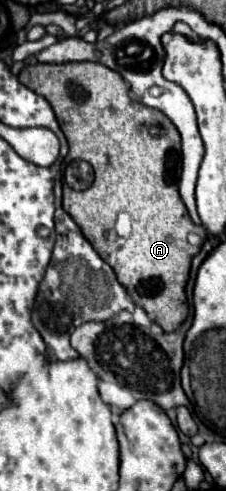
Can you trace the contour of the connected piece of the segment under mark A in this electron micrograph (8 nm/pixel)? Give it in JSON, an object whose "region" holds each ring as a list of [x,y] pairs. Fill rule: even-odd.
{"region":[[[101,63],[27,65],[19,73],[19,81],[37,95],[45,97],[53,107],[69,143],[67,161],[83,159],[91,163],[95,171],[95,181],[85,191],[73,191],[66,183],[63,184],[63,209],[81,227],[85,239],[89,239],[101,259],[113,267],[119,283],[127,289],[133,303],[143,307],[149,319],[157,323],[165,333],[175,331],[189,313],[185,285],[191,271],[191,259],[201,249],[201,245],[193,245],[189,237],[197,235],[205,239],[207,235],[203,227],[191,221],[189,213],[185,211],[185,203],[179,197],[177,183],[181,177],[181,137],[177,127],[173,127],[171,119],[161,111],[131,101],[131,97],[127,97],[127,85],[121,75]],[[121,211],[129,213],[133,219],[133,235],[129,237],[119,237],[115,233],[115,219]]]}

